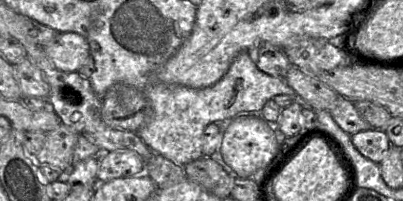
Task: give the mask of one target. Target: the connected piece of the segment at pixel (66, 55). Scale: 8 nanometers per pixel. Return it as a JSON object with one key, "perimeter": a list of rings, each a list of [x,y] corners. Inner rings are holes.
{"perimeter":[[[64,32],[45,48],[45,52],[56,69],[63,72],[78,72],[90,57],[90,46],[82,35]]]}

